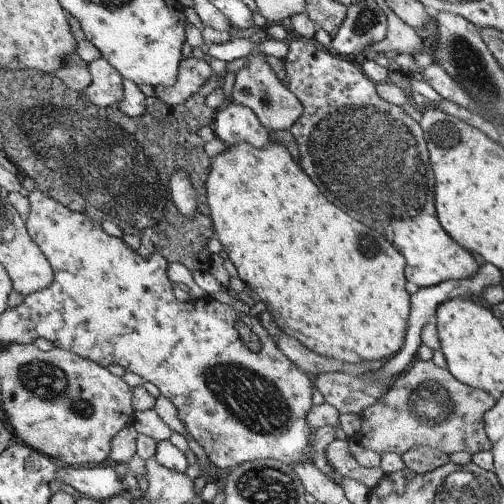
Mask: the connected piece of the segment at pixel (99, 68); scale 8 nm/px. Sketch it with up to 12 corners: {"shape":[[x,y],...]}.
{"shape":[[104,57],[88,63],[82,91],[96,106],[117,105],[123,76]]}

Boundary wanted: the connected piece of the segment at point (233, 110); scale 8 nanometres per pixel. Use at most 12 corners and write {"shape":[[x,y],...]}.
{"shape":[[231,99],[212,128],[230,147],[270,143],[256,113]]}

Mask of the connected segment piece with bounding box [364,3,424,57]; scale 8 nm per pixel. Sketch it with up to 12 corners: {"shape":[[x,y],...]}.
{"shape":[[382,3],[386,38],[365,48],[365,57],[424,50],[416,29]]}

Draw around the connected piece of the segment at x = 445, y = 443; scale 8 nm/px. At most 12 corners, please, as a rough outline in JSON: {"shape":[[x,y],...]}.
{"shape":[[418,359],[361,412],[382,456],[490,451],[489,392]]}

